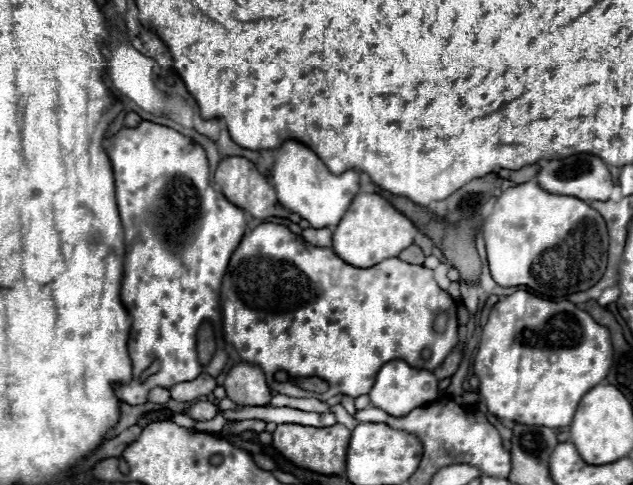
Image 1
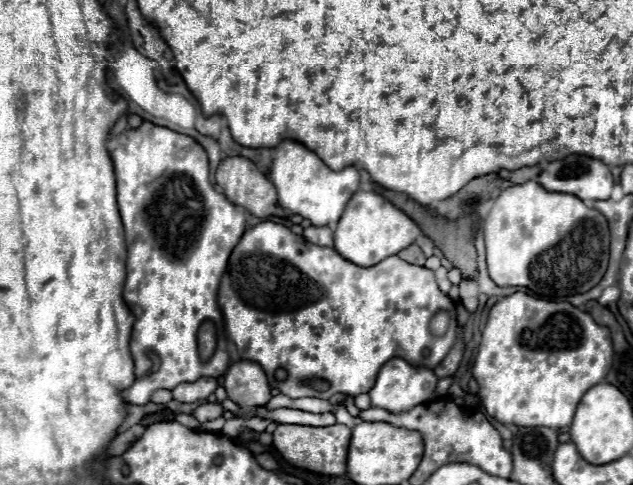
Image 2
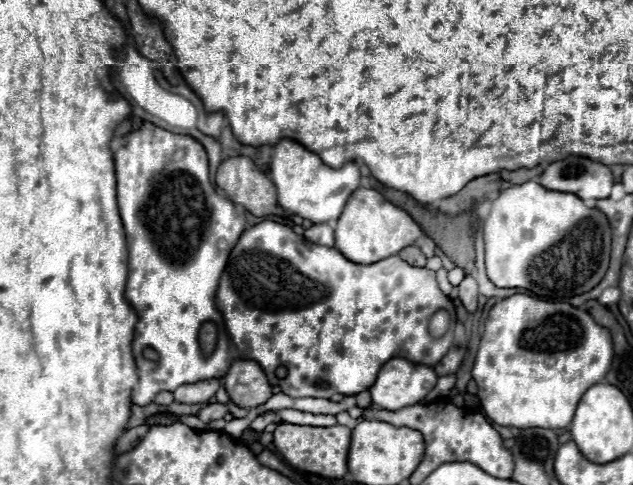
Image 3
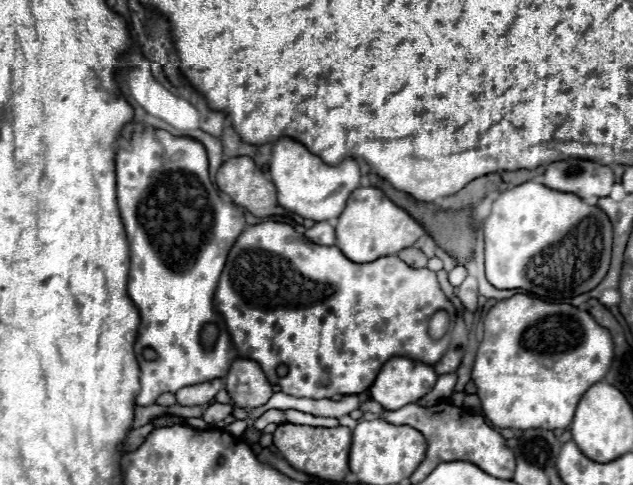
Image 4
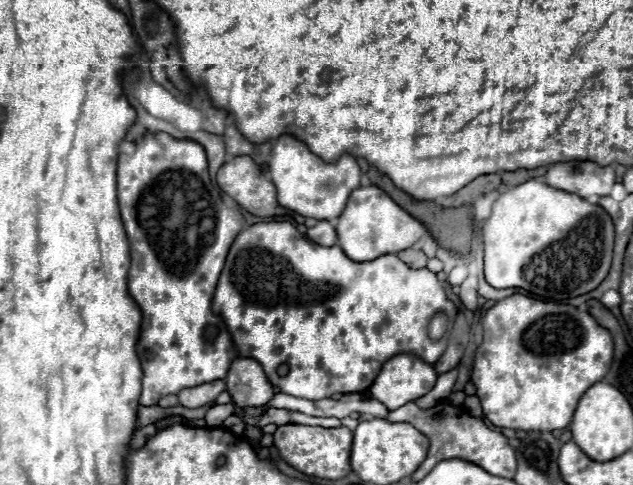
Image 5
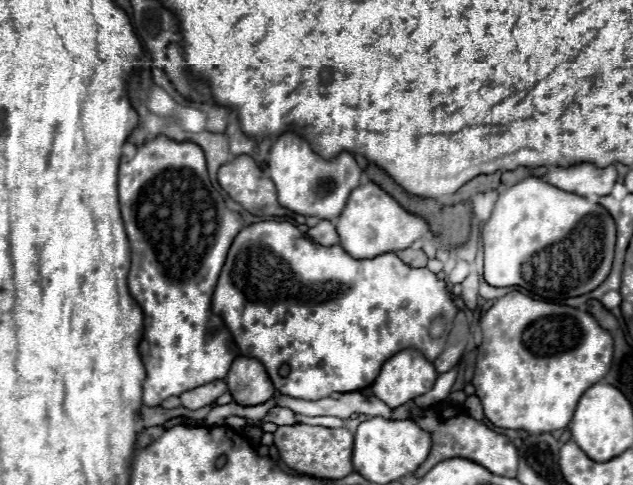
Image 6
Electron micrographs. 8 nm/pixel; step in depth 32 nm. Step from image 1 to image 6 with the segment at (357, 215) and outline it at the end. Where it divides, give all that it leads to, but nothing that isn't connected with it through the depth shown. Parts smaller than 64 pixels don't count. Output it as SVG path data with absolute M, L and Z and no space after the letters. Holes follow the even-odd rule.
M370 182L370 184L358 186L356 190L352 190L346 202L346 208L338 216L336 230L340 236L340 246L352 258L368 260L368 258L376 258L386 252L398 252L398 250L410 248L430 228L422 218L408 214L392 196L388 196L382 188Z

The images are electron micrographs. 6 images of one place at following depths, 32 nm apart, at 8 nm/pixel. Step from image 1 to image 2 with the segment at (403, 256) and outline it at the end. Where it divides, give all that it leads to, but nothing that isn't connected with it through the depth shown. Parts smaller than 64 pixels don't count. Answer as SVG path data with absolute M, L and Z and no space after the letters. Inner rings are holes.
M408 246L408 248L404 248L400 254L398 254L402 260L406 260L406 262L410 262L410 264L416 264L416 266L424 266L424 260L426 260L426 256L422 254L422 250L418 248L418 246Z

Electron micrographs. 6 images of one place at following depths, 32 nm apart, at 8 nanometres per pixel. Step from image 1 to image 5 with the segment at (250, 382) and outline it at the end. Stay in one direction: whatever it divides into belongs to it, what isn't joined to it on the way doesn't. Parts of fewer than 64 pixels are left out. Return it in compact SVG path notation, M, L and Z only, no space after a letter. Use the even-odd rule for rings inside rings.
M238 358L232 362L226 388L232 396L232 402L240 408L254 408L268 404L270 396L274 396L274 388L268 382L262 366L250 358Z

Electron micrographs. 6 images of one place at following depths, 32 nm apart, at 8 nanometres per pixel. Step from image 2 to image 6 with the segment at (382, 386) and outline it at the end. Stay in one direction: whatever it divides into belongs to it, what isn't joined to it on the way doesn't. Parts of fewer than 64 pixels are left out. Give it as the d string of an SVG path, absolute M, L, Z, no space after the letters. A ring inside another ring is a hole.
M402 350L382 366L382 372L372 384L372 394L390 408L398 408L432 390L436 378L434 364L420 352Z

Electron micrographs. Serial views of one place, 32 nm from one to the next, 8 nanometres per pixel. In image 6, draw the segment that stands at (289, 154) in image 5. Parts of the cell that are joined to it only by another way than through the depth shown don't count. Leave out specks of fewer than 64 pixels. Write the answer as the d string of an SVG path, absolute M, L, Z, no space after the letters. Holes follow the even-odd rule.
M286 132L274 142L268 160L268 172L272 182L276 184L278 202L284 208L302 216L316 216L322 220L334 220L336 216L340 216L350 192L358 188L362 174L352 154L342 152L334 160L324 160L312 152L306 140L294 136L294 132Z

